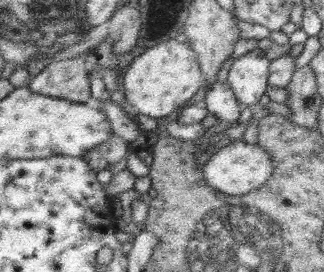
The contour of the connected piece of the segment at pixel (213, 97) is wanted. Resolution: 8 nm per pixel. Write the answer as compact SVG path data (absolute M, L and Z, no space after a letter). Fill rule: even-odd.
M216 81L211 88L204 91L204 106L207 107L207 110L219 121L225 121L232 125L236 124L240 107L232 95L232 88L228 81Z

